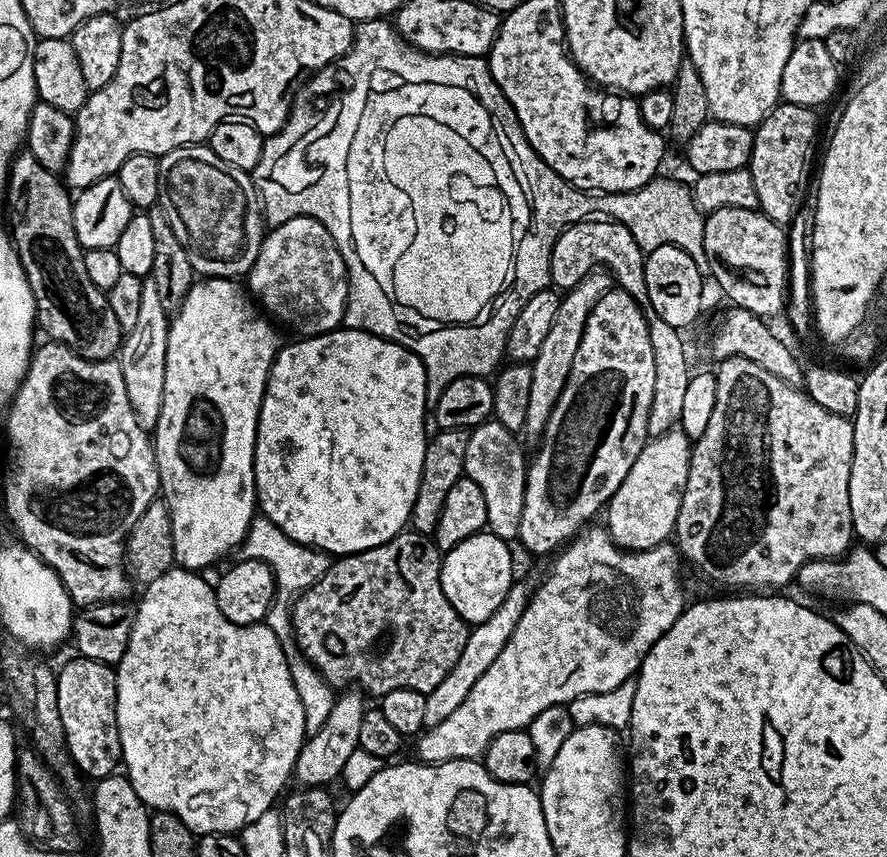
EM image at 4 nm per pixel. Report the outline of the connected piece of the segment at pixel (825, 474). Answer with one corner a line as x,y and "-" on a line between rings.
731,356
719,361
715,369
716,397
714,398
714,414
710,414
710,422
706,426
706,434
691,445
692,457
688,467
686,486
682,494
682,502
676,519
674,543
683,559
688,560
708,580
716,584
725,584
732,590
780,590
783,584
791,585
795,581
798,570
811,560
835,560
853,547
852,519
850,518
850,466
854,458
854,430
852,420
846,416
830,414
818,406
807,393
800,388
791,388
785,380
774,378
767,370
762,370
750,358

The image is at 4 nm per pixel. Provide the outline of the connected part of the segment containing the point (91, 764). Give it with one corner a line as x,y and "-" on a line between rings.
79,654
73,657
73,660
66,661
56,672
58,714
62,718
62,730
72,760
85,777
92,776
93,781
98,781
104,776
113,775
122,764
118,714
116,713
116,670
113,665
94,662
94,658
86,658

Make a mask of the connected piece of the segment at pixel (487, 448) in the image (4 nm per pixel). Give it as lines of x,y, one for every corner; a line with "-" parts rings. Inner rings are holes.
494,418
476,425
468,433
464,475
478,482
486,498
486,528
498,538
512,542
519,537
522,506
524,505
524,477
526,456
520,449
517,433
506,430

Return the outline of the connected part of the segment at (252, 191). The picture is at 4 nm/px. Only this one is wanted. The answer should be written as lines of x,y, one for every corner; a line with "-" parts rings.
207,143
187,144
181,148
170,150
164,156
159,157
160,162
160,199
159,207
163,208
174,234
178,234
178,242
182,242
182,250
186,250
186,258
190,258
190,266
193,273
199,274
204,278
244,278
247,277
249,270
254,266
258,258
258,250
262,246
266,235
266,225
264,222
264,209
260,206
260,192
256,184
252,181
249,173
238,170
238,166
230,166
230,162
222,162
218,154
208,147

